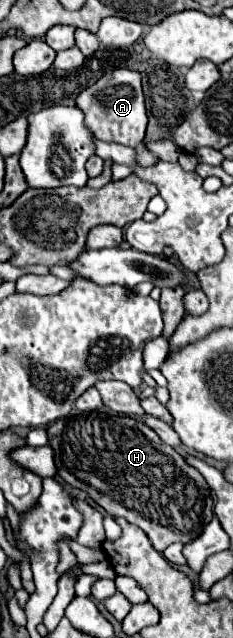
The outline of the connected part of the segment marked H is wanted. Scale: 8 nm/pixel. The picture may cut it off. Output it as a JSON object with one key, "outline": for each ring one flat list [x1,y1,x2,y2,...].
{"outline":[[89,411,81,415,69,415,49,425,47,429,49,445,55,451,55,467,57,475,69,483,85,491,91,499,95,499,109,515,123,517,129,523,141,527,151,539,157,551,163,551,167,545,179,541,187,543,203,529,203,513,205,525,213,519,213,503,211,491,205,483,203,475,191,467,175,449,165,445,153,429,149,429,141,419,105,411]]}

